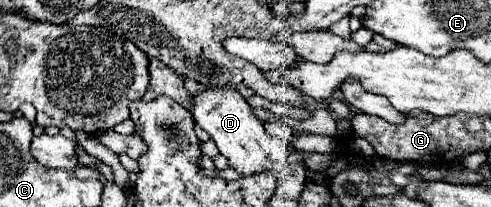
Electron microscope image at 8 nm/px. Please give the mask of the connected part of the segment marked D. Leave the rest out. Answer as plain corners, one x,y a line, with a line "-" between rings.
230,85
224,87
206,87
192,95
192,109
188,109
198,127
202,127
216,143
220,153
228,159
230,167
238,169
240,175
260,173
272,167
280,167
282,159
294,151
286,141
280,141
264,131
262,121
254,115
248,101

